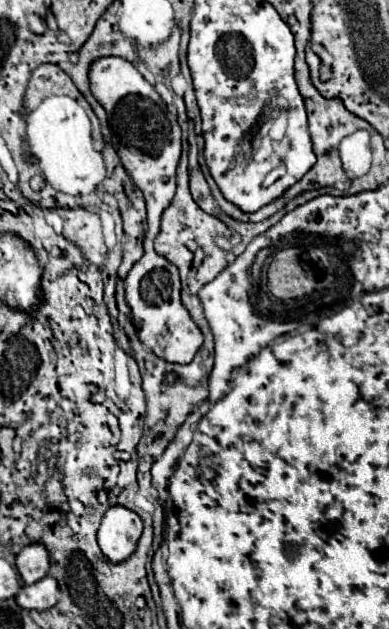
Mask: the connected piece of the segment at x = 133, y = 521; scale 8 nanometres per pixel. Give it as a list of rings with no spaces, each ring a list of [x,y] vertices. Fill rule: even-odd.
[[[110,506],[102,516],[98,544],[110,562],[124,562],[136,550],[142,534],[142,520],[124,506]]]

